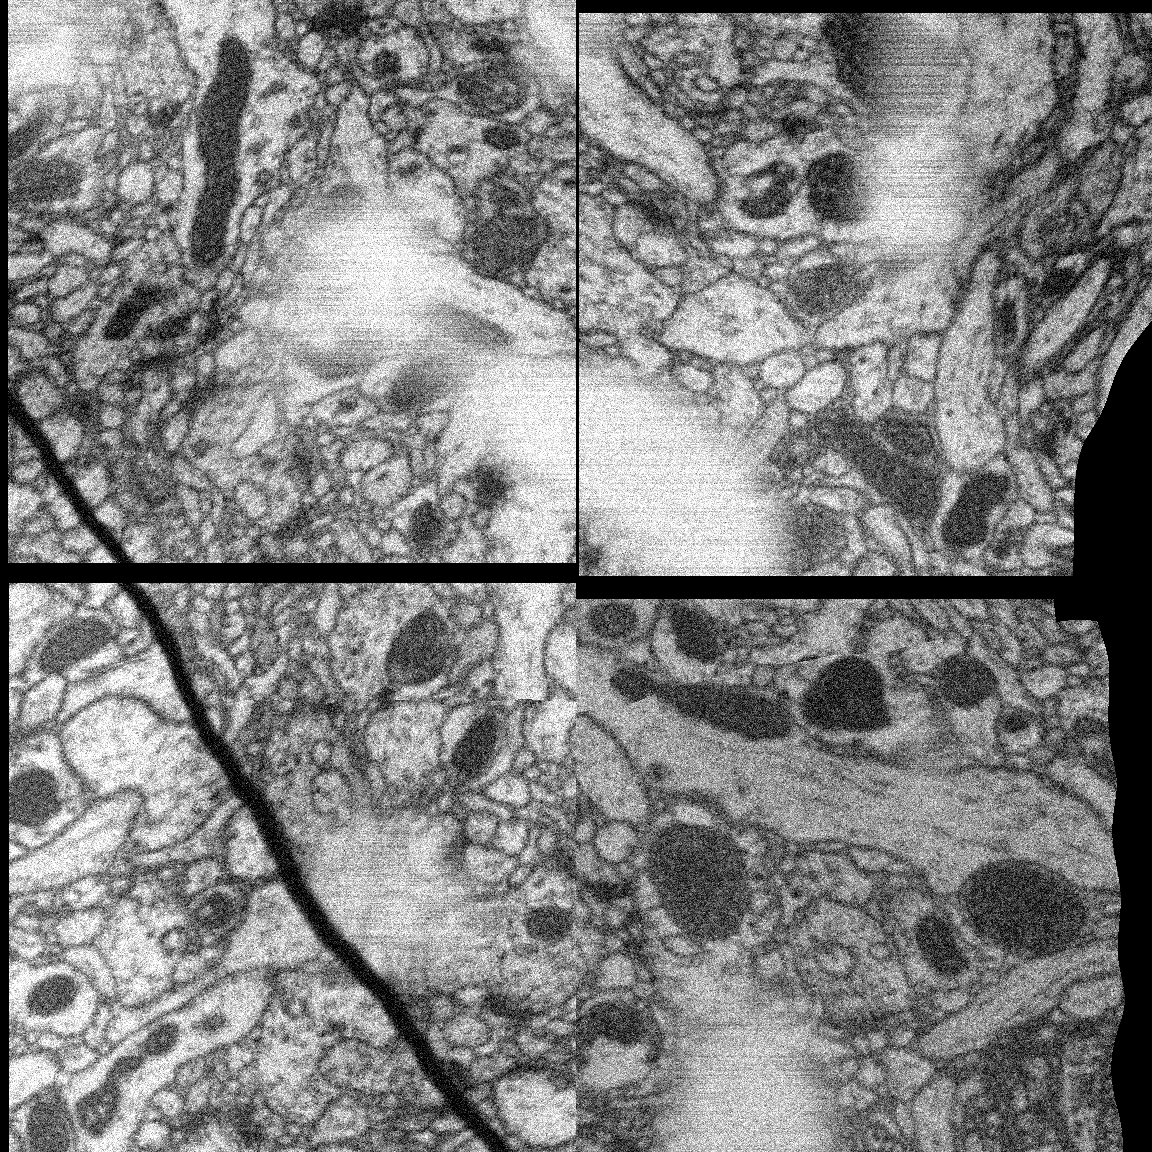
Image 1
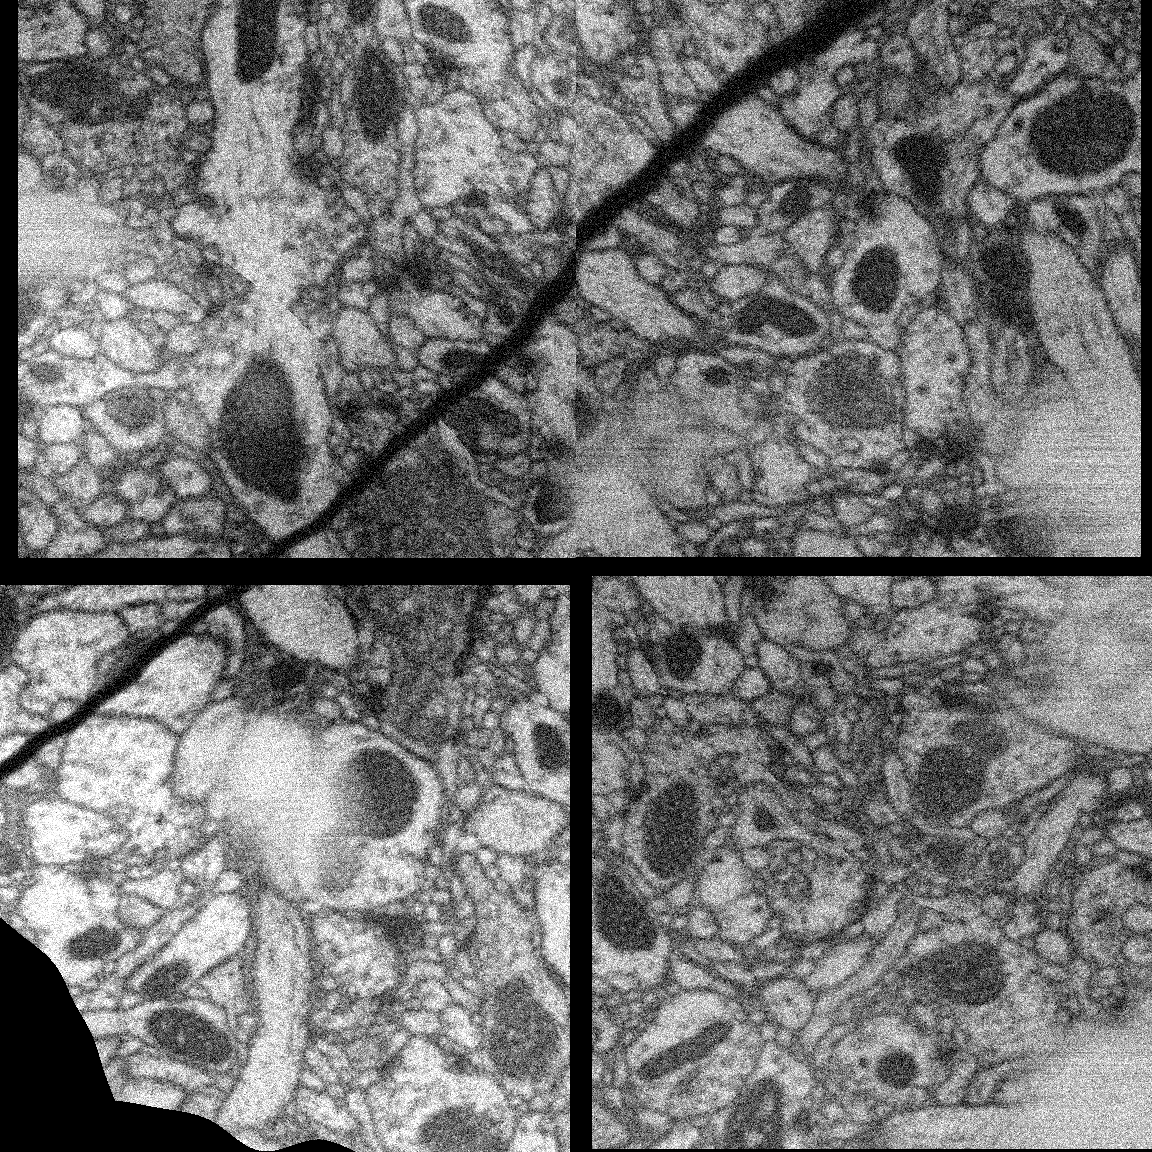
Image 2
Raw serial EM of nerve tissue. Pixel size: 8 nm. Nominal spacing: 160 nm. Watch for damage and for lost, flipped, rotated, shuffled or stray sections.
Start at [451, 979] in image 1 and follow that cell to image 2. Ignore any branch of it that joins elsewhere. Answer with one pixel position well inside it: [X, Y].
[664, 833]

